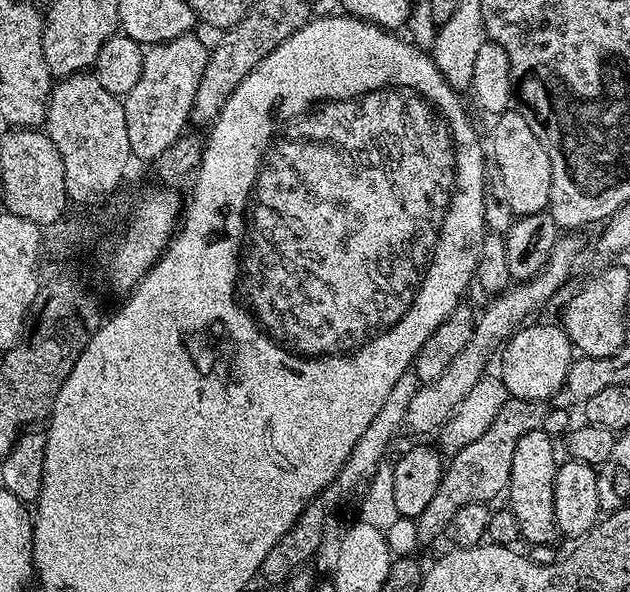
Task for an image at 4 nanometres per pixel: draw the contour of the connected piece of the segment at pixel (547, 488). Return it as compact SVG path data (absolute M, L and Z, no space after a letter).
M543 428L521 435L513 451L513 467L509 471L505 501L517 519L520 538L524 542L527 540L531 547L550 545L559 533L553 515L553 487L559 465L555 461L555 445L551 441L554 441L552 434L546 433Z

